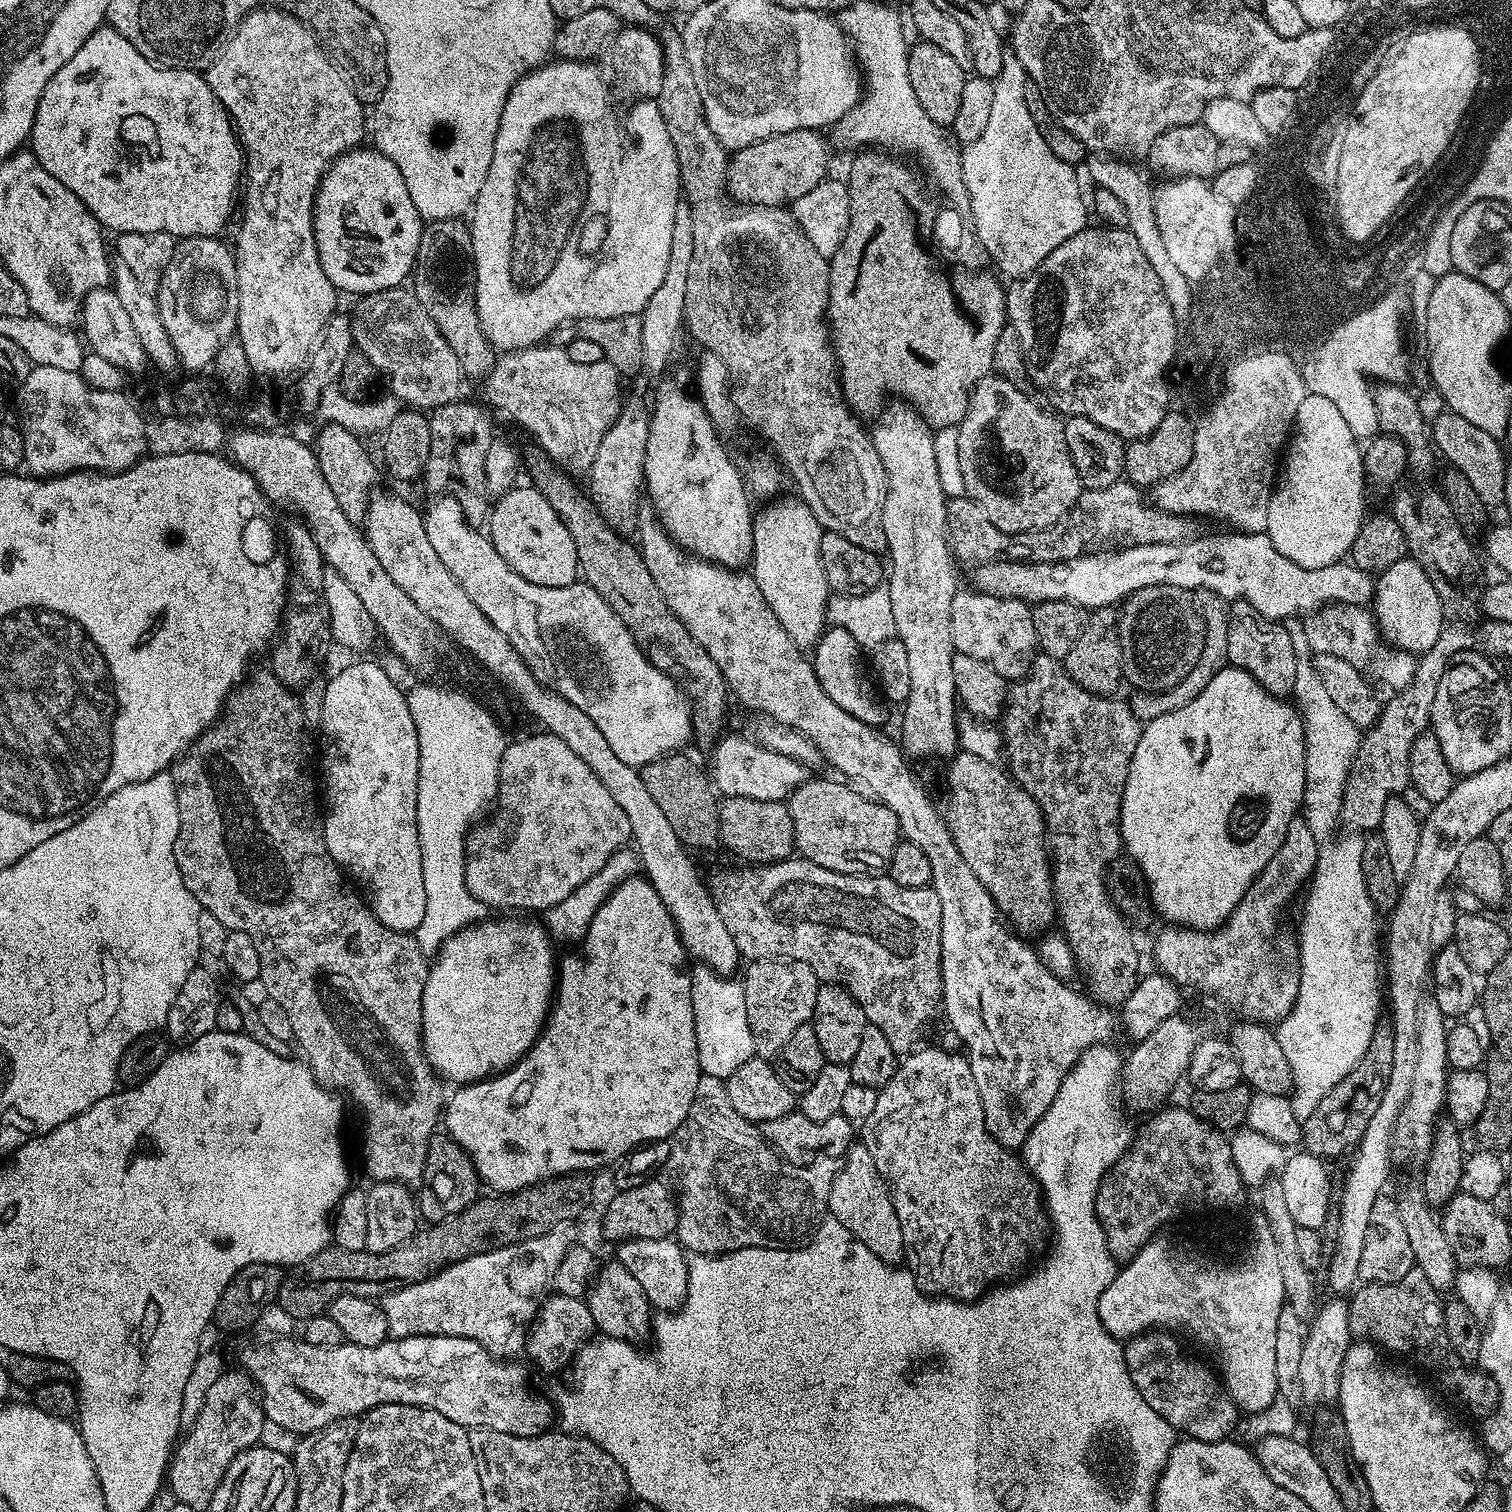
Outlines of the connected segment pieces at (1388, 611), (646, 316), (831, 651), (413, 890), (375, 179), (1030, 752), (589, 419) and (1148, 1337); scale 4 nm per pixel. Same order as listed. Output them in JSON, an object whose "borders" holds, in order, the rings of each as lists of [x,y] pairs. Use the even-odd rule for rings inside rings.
{"borders":[[[[1411,557],[1394,562],[1390,570],[1381,573],[1374,584],[1372,612],[1379,633],[1395,649],[1413,654],[1423,654],[1434,646],[1438,635],[1446,626],[1440,598],[1426,576],[1426,572]]],[[[682,202],[674,210],[674,235],[670,242],[670,263],[666,265],[666,278],[662,286],[654,290],[650,302],[640,313],[642,322],[642,357],[656,368],[664,368],[676,348],[676,335],[682,332],[684,303],[686,302],[686,278],[690,278],[690,261],[694,259],[694,222],[690,218],[690,206]]],[[[829,627],[824,635],[816,641],[815,652],[816,656],[813,655],[811,661],[816,668],[818,682],[822,682],[822,690],[826,690],[826,694],[830,694],[830,698],[834,698],[834,702],[838,702],[838,706],[842,706],[842,710],[846,710],[846,714],[854,714],[854,718],[858,718],[858,722],[884,726],[888,720],[889,705],[878,695],[869,673],[866,671],[865,657],[864,660],[860,657],[862,655],[860,644],[846,630]]],[[[360,658],[357,664],[348,664],[328,685],[324,688],[324,701],[320,704],[320,732],[324,735],[324,753],[319,753],[318,768],[324,771],[324,780],[322,776],[322,827],[324,830],[324,841],[326,842],[326,850],[330,854],[330,858],[334,858],[334,862],[343,870],[353,881],[361,880],[362,883],[368,884],[368,892],[372,895],[370,899],[370,907],[372,913],[378,918],[378,922],[382,922],[382,926],[386,926],[395,932],[407,932],[409,934],[415,933],[418,926],[422,926],[422,918],[426,915],[426,882],[422,882],[422,850],[418,846],[418,730],[414,726],[414,718],[410,718],[410,706],[408,705],[408,698],[405,689],[399,688],[398,685],[392,681],[392,676],[380,664],[375,664],[372,660],[364,660],[368,658]]],[[[375,147],[353,148],[328,165],[328,171],[320,179],[320,188],[316,191],[312,221],[322,270],[341,293],[357,292],[356,296],[361,298],[387,288],[399,288],[407,276],[409,279],[413,275],[422,221],[406,191],[406,182],[402,182],[398,166],[394,166],[394,162],[390,162],[386,154],[376,151]]],[[[1037,654],[1032,657],[1032,665],[1026,675],[1009,687],[1008,699],[1002,709],[1007,771],[1038,804],[1044,816],[1046,847],[1052,866],[1052,894],[1058,922],[1064,926],[1062,935],[1072,948],[1079,975],[1084,975],[1088,983],[1087,995],[1097,1004],[1105,1006],[1124,1005],[1142,977],[1140,952],[1132,937],[1133,925],[1116,909],[1104,885],[1104,875],[1110,862],[1122,852],[1120,803],[1126,790],[1134,750],[1138,750],[1142,727],[1140,719],[1132,713],[1131,703],[1120,699],[1116,696],[1095,696],[1082,690],[1082,686],[1070,678],[1061,661]]],[[[537,346],[505,351],[482,384],[489,402],[514,423],[529,428],[533,441],[551,460],[569,473],[584,474],[598,454],[602,434],[620,413],[620,380],[622,374],[609,360],[585,366],[572,361],[567,348]]],[[[1153,1330],[1133,1336],[1123,1345],[1124,1361],[1134,1386],[1152,1409],[1187,1439],[1202,1442],[1229,1439],[1242,1416],[1240,1409],[1222,1386],[1219,1375],[1202,1361],[1187,1356],[1172,1336],[1175,1335],[1168,1330]]]]}

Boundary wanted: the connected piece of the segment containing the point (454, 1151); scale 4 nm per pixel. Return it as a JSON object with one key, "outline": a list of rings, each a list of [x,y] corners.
{"outline":[[[437,1130],[428,1139],[426,1146],[426,1166],[424,1175],[419,1181],[418,1212],[425,1221],[439,1222],[457,1216],[462,1210],[466,1210],[478,1199],[479,1188],[482,1188],[480,1175],[474,1170],[474,1162],[458,1142],[448,1135],[447,1131]]]}

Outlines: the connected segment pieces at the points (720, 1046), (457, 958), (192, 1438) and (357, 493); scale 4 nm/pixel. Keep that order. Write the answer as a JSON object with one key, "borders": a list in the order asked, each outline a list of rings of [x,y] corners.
{"borders":[[[[697,963],[691,969],[692,973],[692,1005],[694,1006],[694,1034],[698,1042],[698,1062],[700,1063],[700,1070],[703,1075],[713,1076],[722,1081],[727,1081],[730,1074],[734,1074],[734,1070],[738,1070],[738,1066],[742,1066],[742,1062],[753,1059],[756,1047],[754,1046],[754,1038],[750,1034],[750,1022],[746,1022],[746,998],[744,997],[744,986],[739,979],[729,978],[727,975],[716,972],[707,964]]],[[[485,918],[475,924],[470,924],[460,932],[455,932],[435,953],[431,961],[428,977],[426,978],[426,990],[422,994],[422,1034],[420,1041],[424,1043],[424,1054],[428,1057],[433,1072],[439,1074],[445,1081],[453,1080],[453,1085],[477,1084],[479,1080],[486,1080],[490,1076],[499,1076],[501,1072],[507,1072],[513,1068],[519,1060],[534,1046],[534,1042],[540,1037],[540,1032],[548,1019],[548,1013],[554,999],[554,981],[558,976],[558,964],[552,961],[552,948],[554,941],[548,935],[548,929],[543,923],[528,918],[523,924],[520,920],[491,920]]],[[[243,1370],[235,1371],[221,1372],[214,1386],[206,1390],[206,1402],[202,1402],[198,1418],[183,1433],[168,1465],[167,1487],[172,1487],[179,1503],[194,1506],[197,1510],[207,1509],[230,1462],[234,1462],[234,1458],[247,1448],[259,1445],[260,1435],[266,1429],[264,1409],[260,1406],[251,1378]]],[[[327,423],[321,428],[321,432],[316,436],[314,451],[318,458],[318,466],[322,470],[322,478],[330,482],[330,490],[334,490],[334,498],[338,498],[338,506],[342,506],[342,514],[346,514],[346,518],[350,518],[353,524],[363,525],[370,501],[373,499],[372,487],[376,484],[377,461],[376,464],[372,461],[371,454],[364,449],[365,441],[355,432],[344,429],[340,425]]]]}

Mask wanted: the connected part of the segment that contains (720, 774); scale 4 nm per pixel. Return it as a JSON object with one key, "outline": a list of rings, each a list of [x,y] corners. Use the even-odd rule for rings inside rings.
{"outline":[[[726,736],[715,745],[716,753],[712,756],[712,768],[710,767],[710,779],[721,797],[737,796],[751,800],[784,802],[796,787],[804,783],[805,765],[798,763],[794,758],[771,752],[752,738],[747,740],[744,736]]]}

